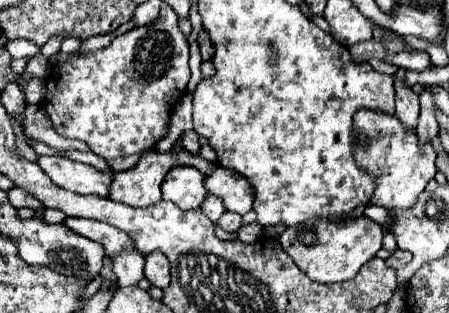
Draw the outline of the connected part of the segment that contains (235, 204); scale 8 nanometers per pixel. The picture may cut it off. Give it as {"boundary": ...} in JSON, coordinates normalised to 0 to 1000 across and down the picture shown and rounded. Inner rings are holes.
{"boundary":[[[479,527],[457,559],[457,597],[465,617],[483,623],[501,668],[546,687],[563,661],[563,597],[519,540]]]}

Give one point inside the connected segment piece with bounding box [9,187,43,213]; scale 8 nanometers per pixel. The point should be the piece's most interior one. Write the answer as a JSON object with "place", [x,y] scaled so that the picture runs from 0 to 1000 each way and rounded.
{"place":[40,633]}

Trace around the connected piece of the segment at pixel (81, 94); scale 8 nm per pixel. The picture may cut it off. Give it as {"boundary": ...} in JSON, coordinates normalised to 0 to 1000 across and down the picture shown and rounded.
{"boundary":[[[363,10],[341,80],[314,86],[305,99],[310,105],[274,105],[256,118],[234,157],[163,182],[140,208],[122,208],[105,246],[105,304],[96,342],[118,393],[118,412],[140,438],[189,450],[207,489],[238,514],[318,489],[363,444],[376,374],[421,265],[421,144],[399,99],[390,35]]]}

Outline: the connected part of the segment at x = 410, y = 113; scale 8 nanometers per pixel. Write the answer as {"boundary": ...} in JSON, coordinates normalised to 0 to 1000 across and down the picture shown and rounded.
{"boundary":[[[889,220],[880,240],[880,291],[884,291],[884,355],[880,374],[898,393],[906,419],[920,419],[929,406],[933,374],[933,310],[898,265],[902,220]]]}

